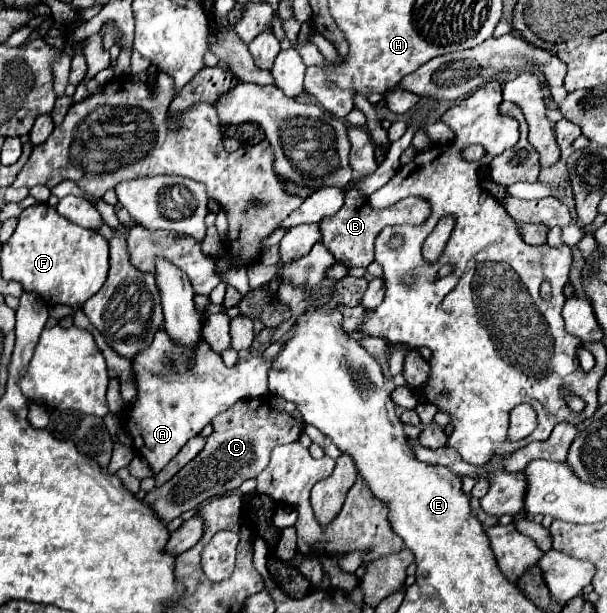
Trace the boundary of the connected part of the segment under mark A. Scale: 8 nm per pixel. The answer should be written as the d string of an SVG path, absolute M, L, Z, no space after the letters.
M158 330L150 348L132 360L138 400L128 408L124 426L134 438L134 450L144 456L158 474L190 438L198 436L200 430L212 422L214 416L242 398L268 394L268 370L272 368L272 362L274 358L254 356L248 362L238 362L228 368L220 354L210 350L202 340L196 346L194 368L188 368L188 352L182 346L176 346L164 330Z

